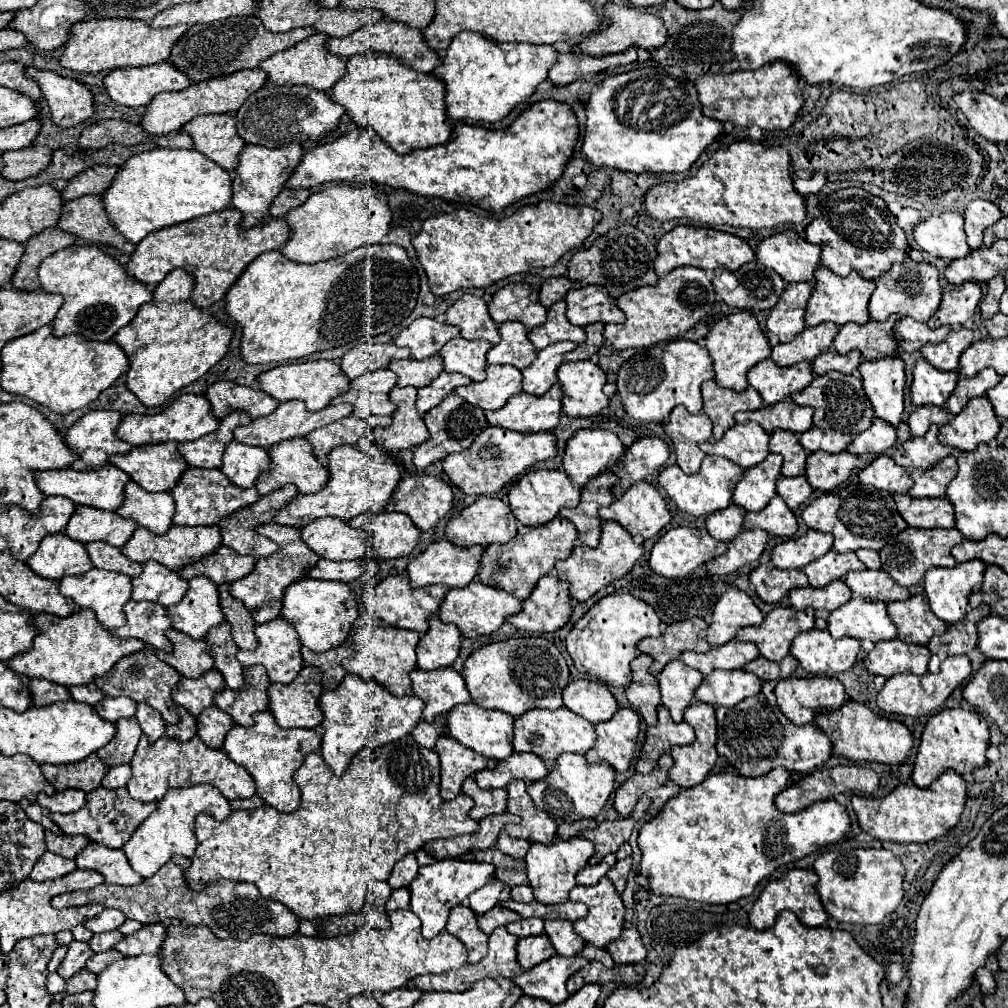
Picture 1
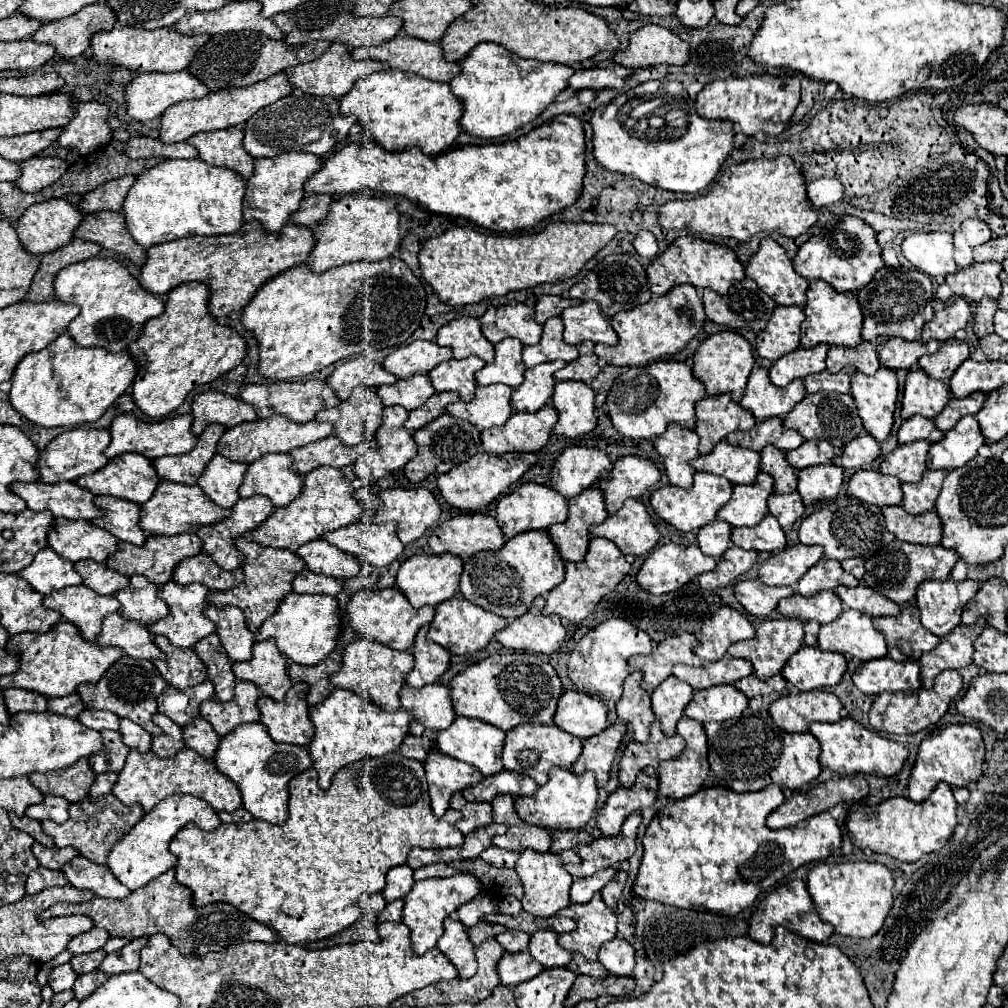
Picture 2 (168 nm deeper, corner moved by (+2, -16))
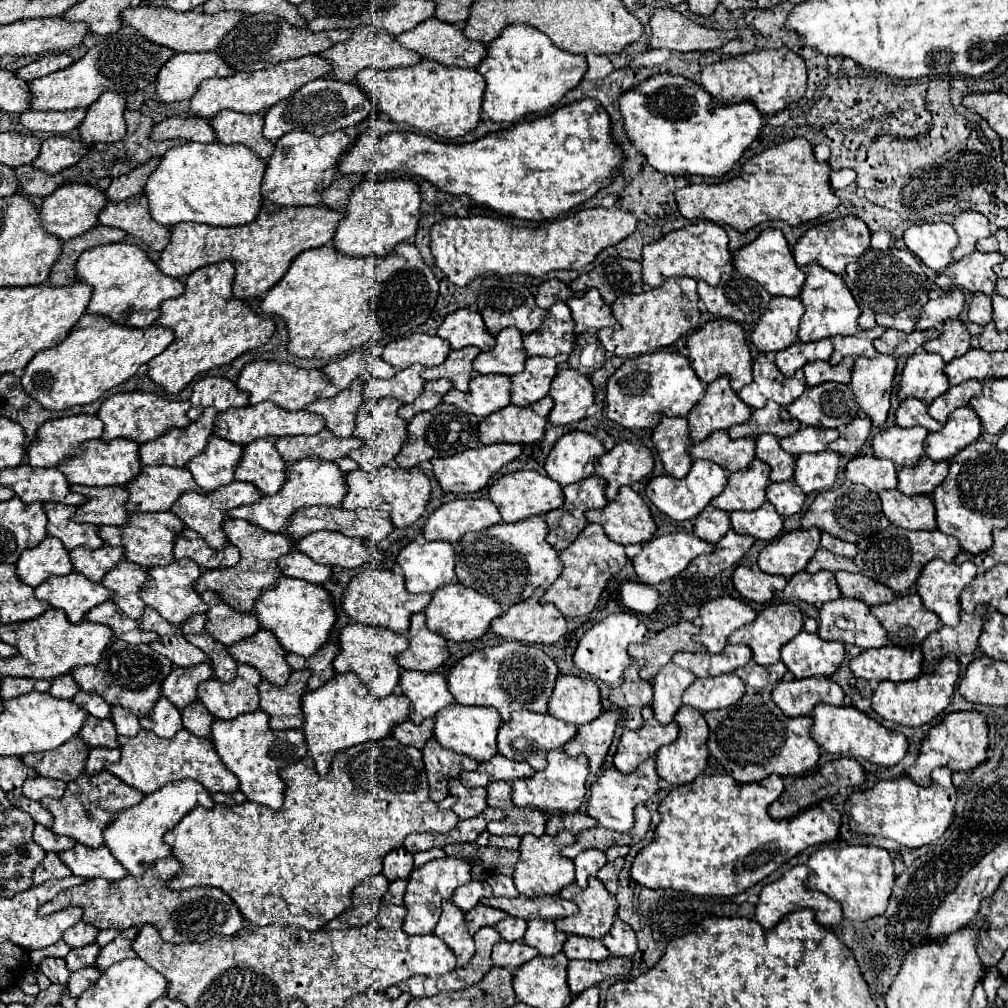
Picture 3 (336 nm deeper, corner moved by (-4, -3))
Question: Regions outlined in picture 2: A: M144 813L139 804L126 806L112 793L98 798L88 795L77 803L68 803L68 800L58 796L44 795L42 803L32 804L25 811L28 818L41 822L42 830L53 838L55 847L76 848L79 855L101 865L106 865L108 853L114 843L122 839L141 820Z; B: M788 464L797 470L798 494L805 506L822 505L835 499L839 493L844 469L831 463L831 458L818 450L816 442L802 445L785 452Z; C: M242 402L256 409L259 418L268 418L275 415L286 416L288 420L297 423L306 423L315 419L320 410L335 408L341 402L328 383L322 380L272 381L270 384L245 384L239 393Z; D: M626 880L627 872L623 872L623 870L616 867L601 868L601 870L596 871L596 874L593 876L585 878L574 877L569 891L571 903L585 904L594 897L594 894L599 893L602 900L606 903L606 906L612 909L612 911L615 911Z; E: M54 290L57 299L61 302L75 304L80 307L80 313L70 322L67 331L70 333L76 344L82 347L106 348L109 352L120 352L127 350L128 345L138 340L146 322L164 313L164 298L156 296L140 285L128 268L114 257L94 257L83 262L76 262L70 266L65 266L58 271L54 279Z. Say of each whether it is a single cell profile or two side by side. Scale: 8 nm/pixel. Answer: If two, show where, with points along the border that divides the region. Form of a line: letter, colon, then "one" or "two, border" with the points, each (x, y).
A: two, border (70, 803), (67, 808), (68, 816), (63, 822), (58, 823), (49, 818), (41, 822)
B: two, border (830, 463), (808, 465), (797, 471)
C: one
D: two, border (617, 868), (613, 877), (599, 892)
E: one

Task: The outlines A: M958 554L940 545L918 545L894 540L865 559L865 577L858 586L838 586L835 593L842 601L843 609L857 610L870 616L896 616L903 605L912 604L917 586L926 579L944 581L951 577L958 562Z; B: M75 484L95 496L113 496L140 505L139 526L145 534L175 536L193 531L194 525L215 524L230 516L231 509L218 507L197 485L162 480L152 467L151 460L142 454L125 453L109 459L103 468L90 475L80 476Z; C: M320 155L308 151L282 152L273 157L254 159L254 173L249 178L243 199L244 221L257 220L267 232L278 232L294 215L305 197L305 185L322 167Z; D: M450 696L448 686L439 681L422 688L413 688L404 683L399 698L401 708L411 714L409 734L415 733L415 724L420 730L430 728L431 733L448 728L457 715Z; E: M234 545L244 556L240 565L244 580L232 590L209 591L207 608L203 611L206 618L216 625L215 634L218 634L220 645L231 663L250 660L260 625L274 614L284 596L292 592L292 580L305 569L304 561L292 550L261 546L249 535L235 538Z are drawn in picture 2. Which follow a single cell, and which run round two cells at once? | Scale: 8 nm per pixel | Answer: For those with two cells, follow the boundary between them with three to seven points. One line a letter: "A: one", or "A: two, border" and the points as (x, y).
A: two, border (862, 581), (867, 587), (872, 587), (881, 595), (885, 595), (901, 606)
B: two, border (160, 478), (150, 497), (140, 505)
C: one
D: one
E: two, border (207, 605), (234, 605), (243, 614), (245, 625), (254, 634)

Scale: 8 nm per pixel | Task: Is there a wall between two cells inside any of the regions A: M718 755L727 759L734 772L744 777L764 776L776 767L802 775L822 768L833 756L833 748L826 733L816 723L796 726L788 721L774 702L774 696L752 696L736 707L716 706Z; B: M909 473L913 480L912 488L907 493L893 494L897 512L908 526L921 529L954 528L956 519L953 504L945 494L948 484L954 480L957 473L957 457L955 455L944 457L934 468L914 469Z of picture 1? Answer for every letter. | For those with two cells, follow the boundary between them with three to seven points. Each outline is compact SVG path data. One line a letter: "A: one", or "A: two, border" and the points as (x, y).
A: one
B: two, border (906, 493), (914, 497), (944, 497)

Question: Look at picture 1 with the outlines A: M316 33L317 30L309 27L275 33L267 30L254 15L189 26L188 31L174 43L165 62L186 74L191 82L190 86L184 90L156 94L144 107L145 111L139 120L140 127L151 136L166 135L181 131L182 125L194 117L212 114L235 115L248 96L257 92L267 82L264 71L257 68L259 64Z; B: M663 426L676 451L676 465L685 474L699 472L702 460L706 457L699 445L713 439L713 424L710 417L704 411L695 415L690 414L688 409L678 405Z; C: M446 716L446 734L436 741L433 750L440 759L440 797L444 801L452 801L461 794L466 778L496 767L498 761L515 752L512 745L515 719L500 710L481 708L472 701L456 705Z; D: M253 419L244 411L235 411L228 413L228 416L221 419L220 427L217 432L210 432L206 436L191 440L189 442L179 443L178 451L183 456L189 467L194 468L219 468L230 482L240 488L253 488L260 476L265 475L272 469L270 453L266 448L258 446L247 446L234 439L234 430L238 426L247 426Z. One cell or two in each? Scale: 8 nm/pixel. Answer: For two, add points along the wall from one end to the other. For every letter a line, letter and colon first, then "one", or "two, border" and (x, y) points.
A: two, border (256, 67), (238, 69), (227, 75), (220, 75), (191, 83)
B: one
C: two, border (445, 734), (470, 749), (499, 760)
D: two, border (234, 440), (223, 451), (219, 468)

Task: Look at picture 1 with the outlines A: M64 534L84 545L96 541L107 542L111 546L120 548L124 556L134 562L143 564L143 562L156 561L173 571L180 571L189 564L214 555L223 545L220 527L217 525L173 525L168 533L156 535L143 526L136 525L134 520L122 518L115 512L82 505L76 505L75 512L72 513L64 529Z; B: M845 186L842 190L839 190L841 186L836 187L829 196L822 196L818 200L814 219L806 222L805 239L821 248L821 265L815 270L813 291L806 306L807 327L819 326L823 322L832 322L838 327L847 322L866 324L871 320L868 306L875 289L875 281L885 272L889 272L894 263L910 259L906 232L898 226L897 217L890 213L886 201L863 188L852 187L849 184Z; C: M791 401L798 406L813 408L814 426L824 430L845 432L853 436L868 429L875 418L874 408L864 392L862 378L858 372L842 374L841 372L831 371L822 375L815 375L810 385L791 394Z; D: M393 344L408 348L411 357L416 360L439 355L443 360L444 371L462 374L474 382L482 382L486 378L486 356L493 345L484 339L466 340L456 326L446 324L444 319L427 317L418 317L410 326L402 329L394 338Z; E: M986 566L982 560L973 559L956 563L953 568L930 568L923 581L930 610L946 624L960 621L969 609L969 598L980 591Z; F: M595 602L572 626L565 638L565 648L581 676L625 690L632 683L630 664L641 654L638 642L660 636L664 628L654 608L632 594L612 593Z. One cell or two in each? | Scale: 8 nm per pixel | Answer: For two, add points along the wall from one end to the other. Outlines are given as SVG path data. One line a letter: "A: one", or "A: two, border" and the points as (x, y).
A: two, border (137, 525), (129, 537), (120, 548)
B: two, border (821, 265), (828, 267), (837, 275), (842, 276), (856, 271), (874, 281)
C: one
D: two, border (459, 335), (449, 340), (439, 350), (439, 354)
E: one
F: one

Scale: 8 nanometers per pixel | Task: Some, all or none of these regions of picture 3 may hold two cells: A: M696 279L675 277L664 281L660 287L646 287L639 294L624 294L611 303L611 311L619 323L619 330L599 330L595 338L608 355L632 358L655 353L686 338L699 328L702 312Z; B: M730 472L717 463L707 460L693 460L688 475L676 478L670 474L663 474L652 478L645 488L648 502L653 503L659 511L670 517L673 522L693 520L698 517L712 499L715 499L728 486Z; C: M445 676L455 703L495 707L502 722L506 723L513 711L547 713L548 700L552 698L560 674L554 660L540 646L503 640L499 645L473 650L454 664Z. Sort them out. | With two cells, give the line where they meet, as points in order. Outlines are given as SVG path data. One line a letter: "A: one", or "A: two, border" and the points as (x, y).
A: one
B: one
C: one

